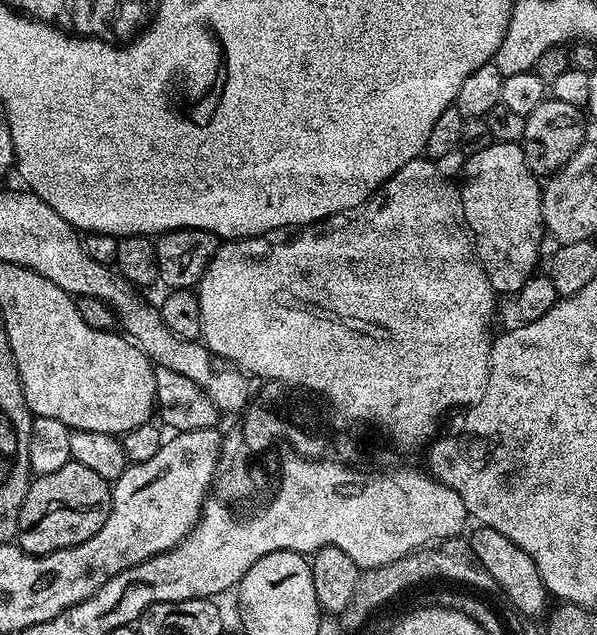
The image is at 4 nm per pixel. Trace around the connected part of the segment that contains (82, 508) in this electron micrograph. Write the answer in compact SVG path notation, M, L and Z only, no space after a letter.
M73 461L60 465L56 473L40 475L30 480L24 505L18 518L17 546L27 555L50 555L88 541L108 521L111 484L100 473L92 473L88 465Z

